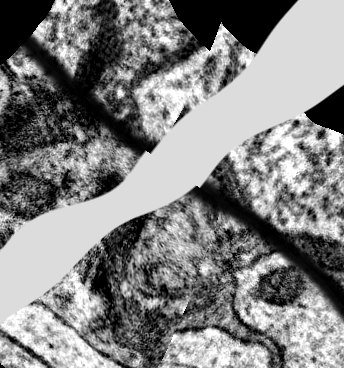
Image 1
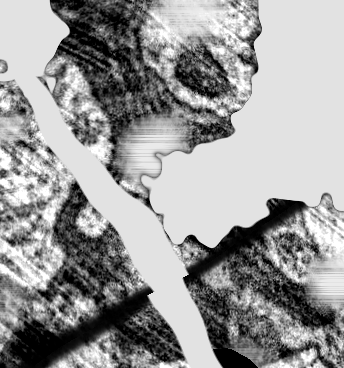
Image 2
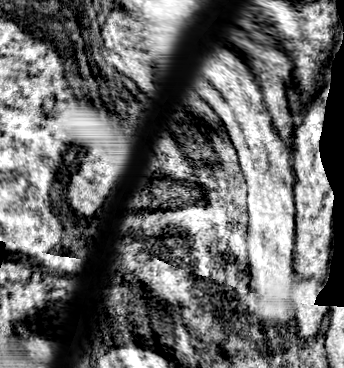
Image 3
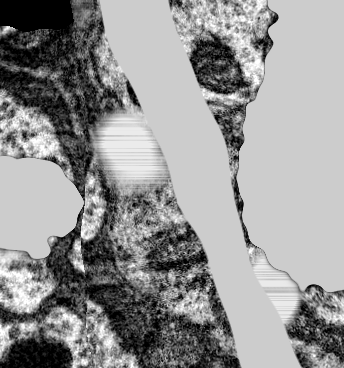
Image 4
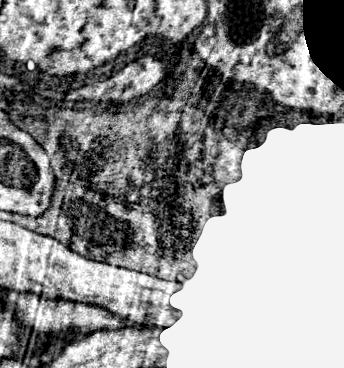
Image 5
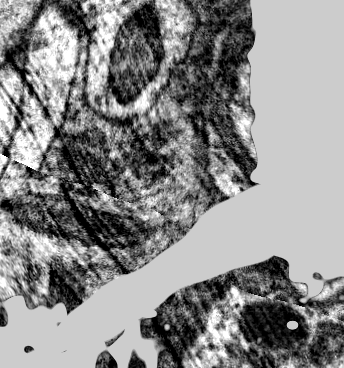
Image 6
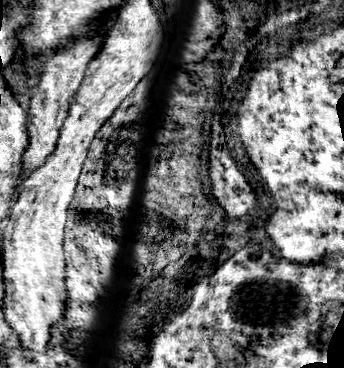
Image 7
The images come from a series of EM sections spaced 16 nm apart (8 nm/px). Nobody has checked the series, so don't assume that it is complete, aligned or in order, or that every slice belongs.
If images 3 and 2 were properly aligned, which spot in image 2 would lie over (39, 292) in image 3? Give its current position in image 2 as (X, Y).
(15, 317)

